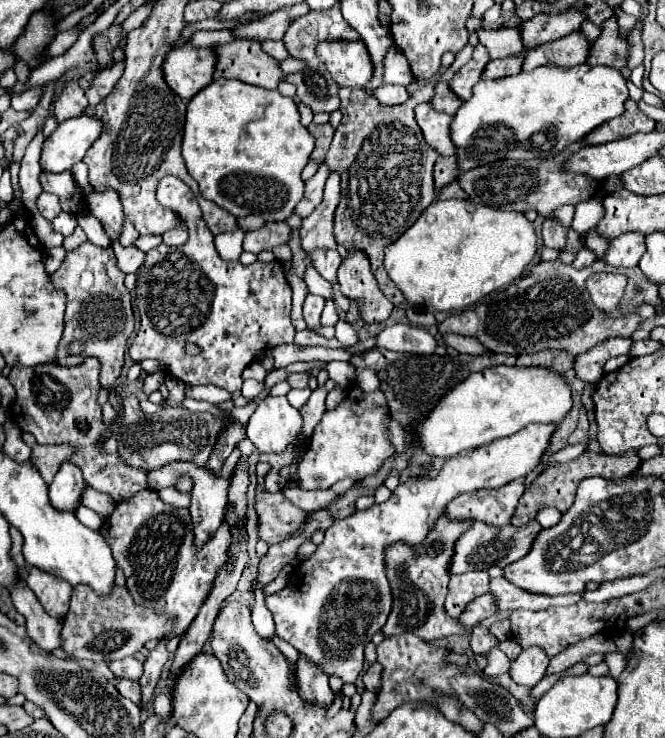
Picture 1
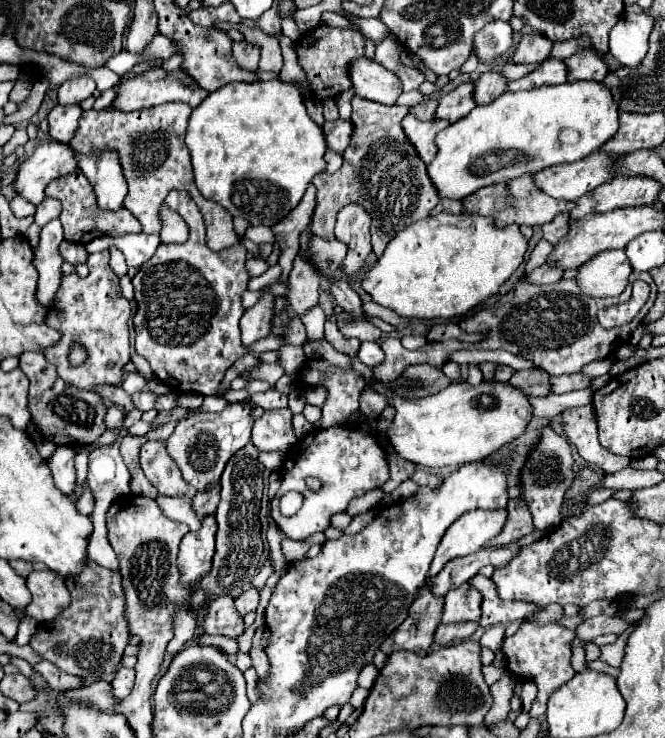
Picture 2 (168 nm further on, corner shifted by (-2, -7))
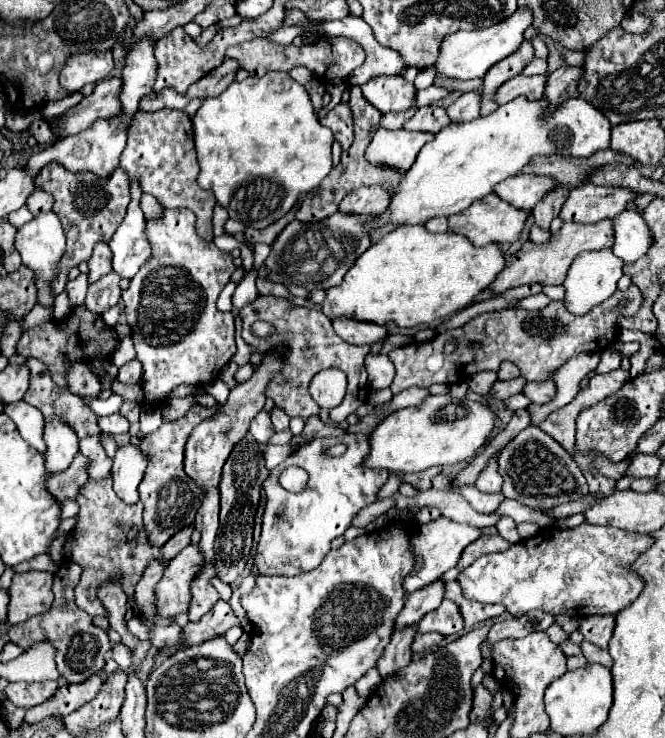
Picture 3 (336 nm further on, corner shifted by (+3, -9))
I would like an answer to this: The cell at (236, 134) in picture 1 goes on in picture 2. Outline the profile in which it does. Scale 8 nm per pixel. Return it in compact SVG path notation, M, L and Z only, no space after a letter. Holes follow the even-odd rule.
M271 80L271 82L253 82L253 84L245 84L245 82L231 82L221 86L219 90L211 92L203 104L199 104L189 118L189 126L187 126L187 136L185 136L185 144L189 148L191 154L191 164L193 164L193 174L195 174L195 184L199 188L199 192L207 198L213 200L217 204L221 204L231 216L243 216L245 220L249 220L251 224L265 224L265 226L275 226L275 222L281 222L281 218L285 218L303 198L309 182L313 180L315 174L319 174L325 168L325 160L323 154L327 150L325 146L325 138L323 138L323 130L307 116L305 112L305 104L301 100L301 94L295 86L285 84L281 80Z

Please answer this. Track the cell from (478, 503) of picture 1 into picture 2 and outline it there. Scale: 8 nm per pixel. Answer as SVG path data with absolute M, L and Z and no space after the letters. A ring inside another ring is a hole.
M507 508L503 510L469 510L457 518L445 532L429 574L435 576L455 556L467 556L495 538L507 522Z

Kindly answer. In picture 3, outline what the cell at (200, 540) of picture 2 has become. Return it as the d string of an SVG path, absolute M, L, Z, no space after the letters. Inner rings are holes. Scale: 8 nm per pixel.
M198 546L184 548L172 558L164 570L162 580L154 588L158 616L178 616L188 610L190 582L204 564Z

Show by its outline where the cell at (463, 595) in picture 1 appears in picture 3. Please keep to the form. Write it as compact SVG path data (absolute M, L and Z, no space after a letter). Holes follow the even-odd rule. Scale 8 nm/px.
M442 600L442 604L434 612L428 612L418 622L418 632L420 634L438 632L442 636L450 636L450 634L458 634L462 628L464 628L464 622L462 622L460 610L450 600Z

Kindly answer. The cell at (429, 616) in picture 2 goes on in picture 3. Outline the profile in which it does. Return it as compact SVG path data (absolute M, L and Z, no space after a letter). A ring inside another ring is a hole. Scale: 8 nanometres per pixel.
M410 626L410 628L404 628L404 630L396 630L392 634L390 644L386 646L382 658L376 664L376 668L378 668L382 678L388 678L388 676L396 674L398 670L402 670L404 666L410 664L410 658L412 658L410 644L412 644L414 636L416 636L416 626Z

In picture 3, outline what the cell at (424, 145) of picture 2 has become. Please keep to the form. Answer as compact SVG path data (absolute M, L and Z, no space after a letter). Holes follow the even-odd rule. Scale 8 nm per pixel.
M378 128L372 136L372 142L366 148L366 160L374 166L406 170L412 166L420 148L432 138L434 134L428 132Z

